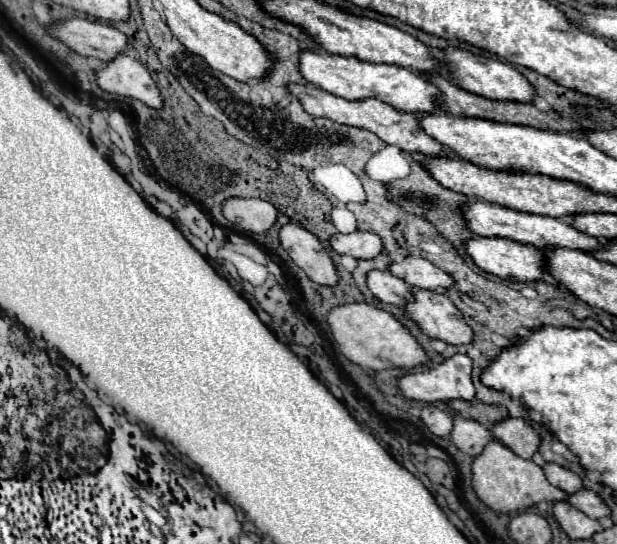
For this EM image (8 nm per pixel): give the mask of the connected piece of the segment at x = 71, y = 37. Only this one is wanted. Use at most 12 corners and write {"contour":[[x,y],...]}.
{"contour":[[88,18],[52,24],[74,52],[104,62],[128,46],[108,24]]}

